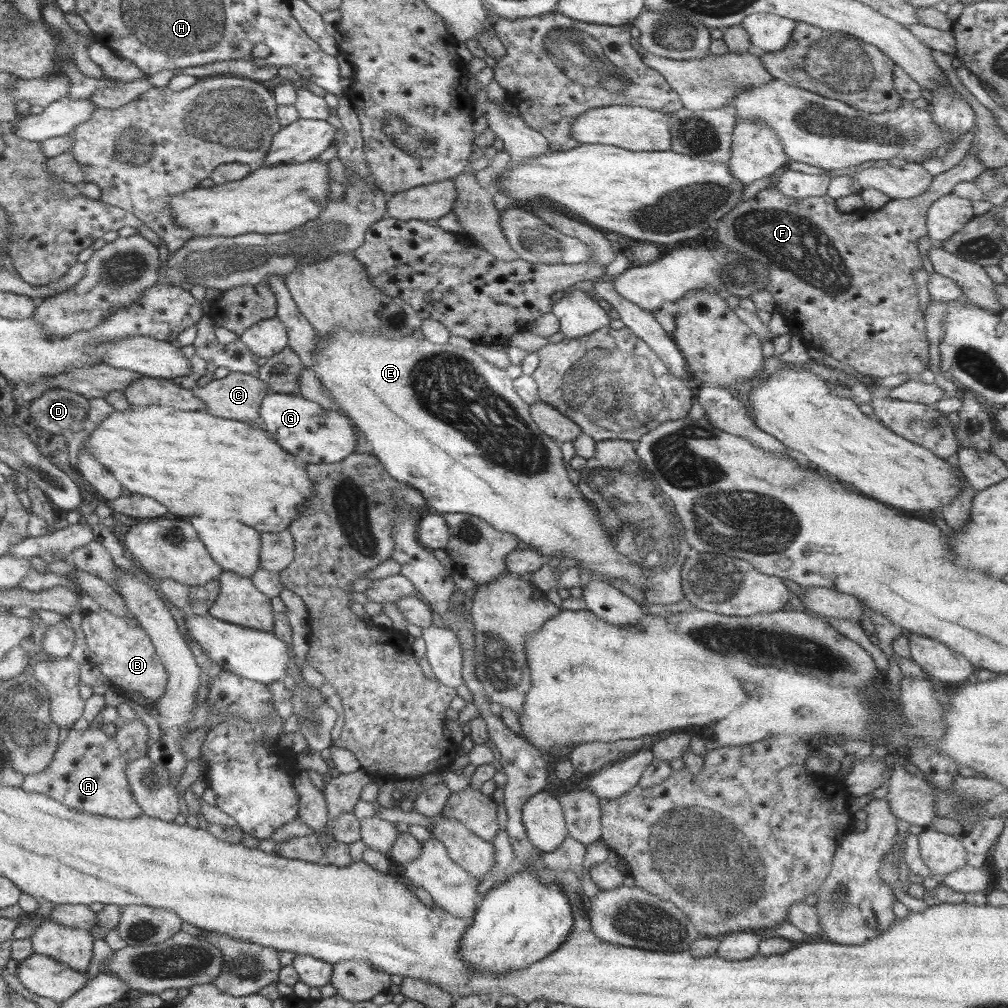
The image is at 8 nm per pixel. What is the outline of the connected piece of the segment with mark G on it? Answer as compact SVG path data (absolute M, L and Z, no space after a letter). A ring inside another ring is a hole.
M269 392L262 399L259 416L274 442L293 457L298 456L309 464L334 463L357 452L355 428L346 415L322 408L298 394Z

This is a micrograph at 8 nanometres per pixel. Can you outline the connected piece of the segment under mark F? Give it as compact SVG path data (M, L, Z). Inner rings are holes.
M969 149L959 164L933 177L933 181L926 189L926 192L923 192L920 196L916 195L914 198L908 199L890 199L888 203L881 206L878 210L872 211L868 208L862 208L856 209L851 213L840 212L836 208L836 201L827 194L821 197L795 199L782 194L782 192L776 188L775 184L773 184L771 187L757 192L753 197L745 199L736 205L728 214L725 214L719 219L716 229L717 236L722 246L728 248L730 251L734 250L734 252L740 255L742 260L759 263L767 262L770 264L768 268L769 283L766 286L766 290L774 297L776 303L775 310L784 317L790 331L801 335L801 338L808 345L815 345L821 348L825 351L825 354L836 358L836 360L840 360L842 364L852 366L854 370L857 370L862 375L866 375L866 378L881 379L895 374L910 374L910 379L916 379L924 372L926 364L929 363L929 342L925 331L923 313L919 307L917 284L913 277L913 273L916 272L916 270L923 268L919 242L921 242L921 238L925 238L928 234L926 226L927 212L935 200L938 200L941 196L952 193L958 183L973 182L973 180L982 173L981 160L975 155L974 149Z

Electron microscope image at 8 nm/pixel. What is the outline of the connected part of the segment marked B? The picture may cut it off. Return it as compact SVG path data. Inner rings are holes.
M100 607L96 612L83 614L81 627L88 645L89 662L98 666L113 686L121 688L124 694L138 692L149 702L159 702L165 693L167 672L153 642L136 619L114 616Z

